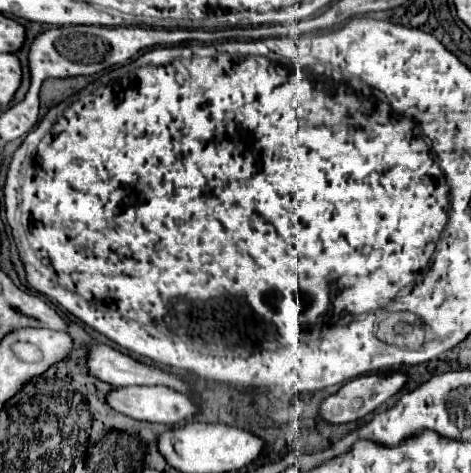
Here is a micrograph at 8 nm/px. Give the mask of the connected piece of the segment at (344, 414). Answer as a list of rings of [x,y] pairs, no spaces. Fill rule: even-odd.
[[[385,372],[385,374],[371,374],[371,376],[355,378],[355,380],[347,382],[347,384],[343,384],[335,394],[321,400],[319,418],[323,422],[327,422],[327,424],[341,424],[341,422],[359,420],[359,418],[371,414],[377,406],[381,406],[397,390],[401,390],[405,382],[407,382],[407,376],[401,374],[401,372]]]

